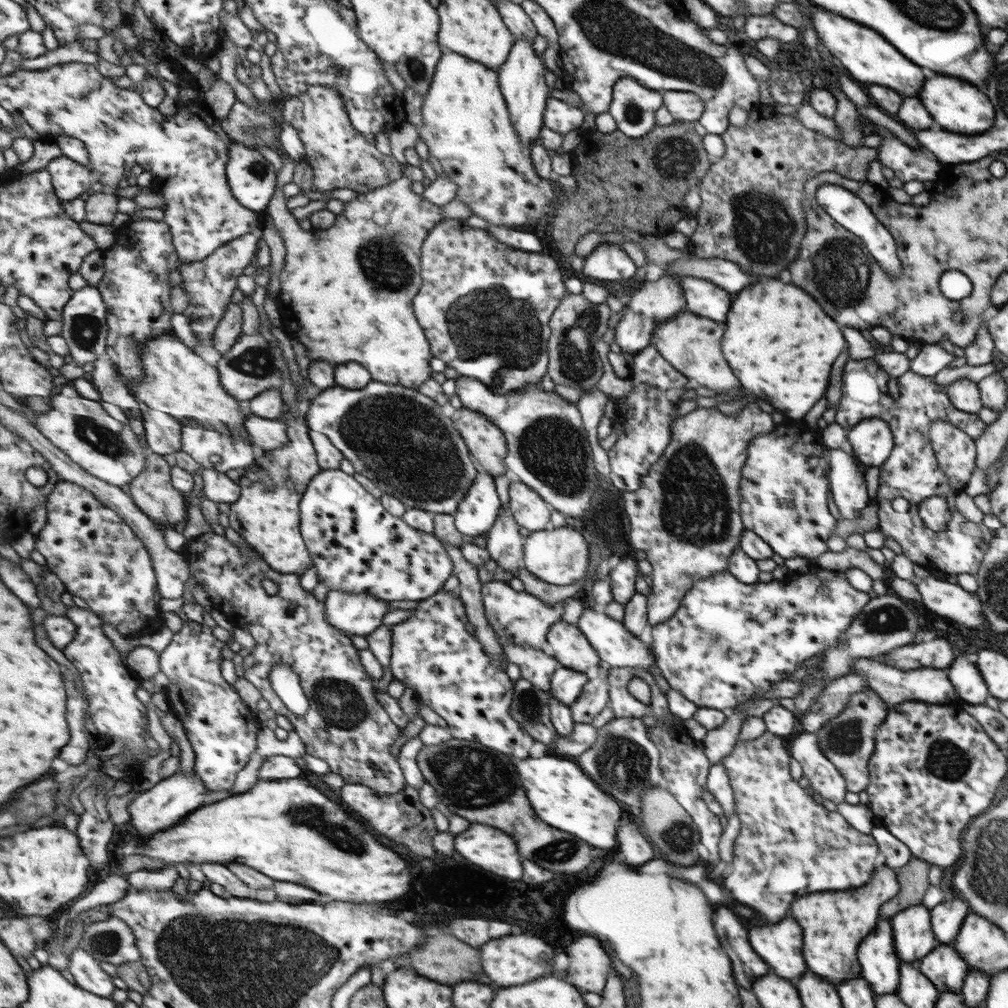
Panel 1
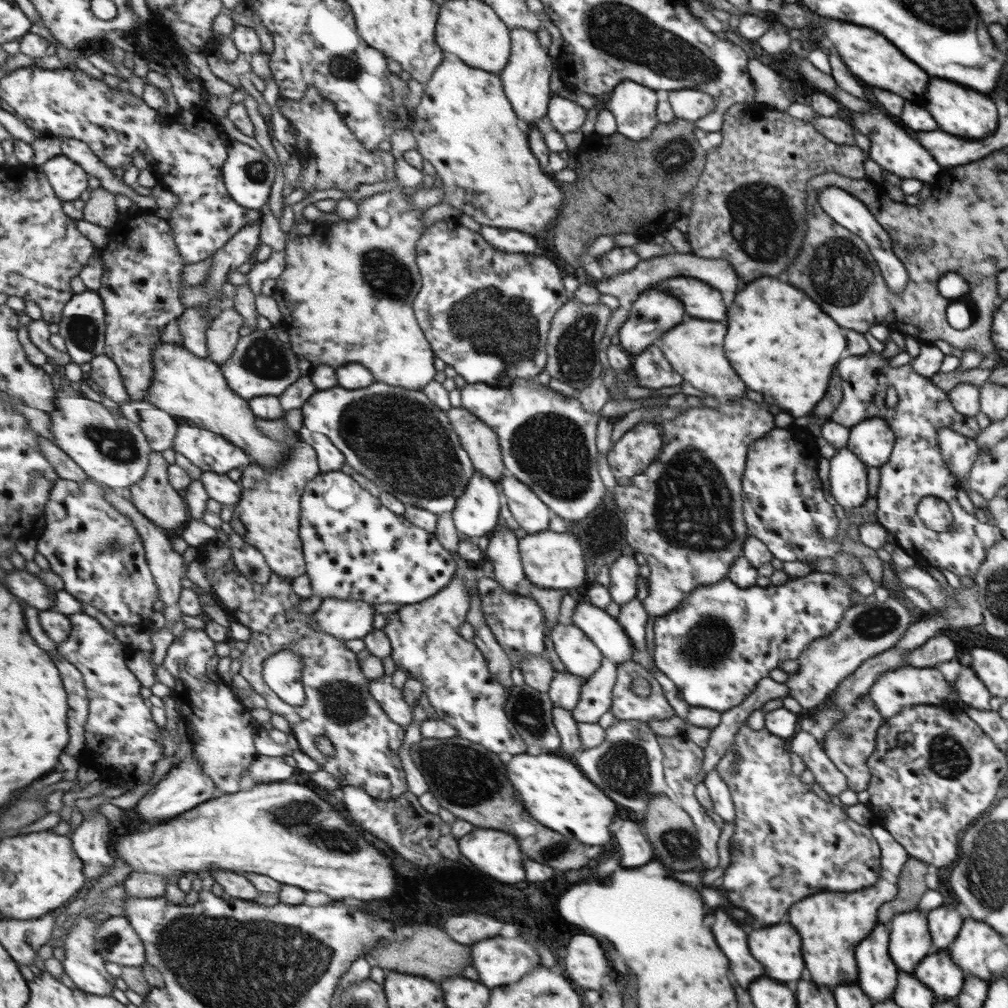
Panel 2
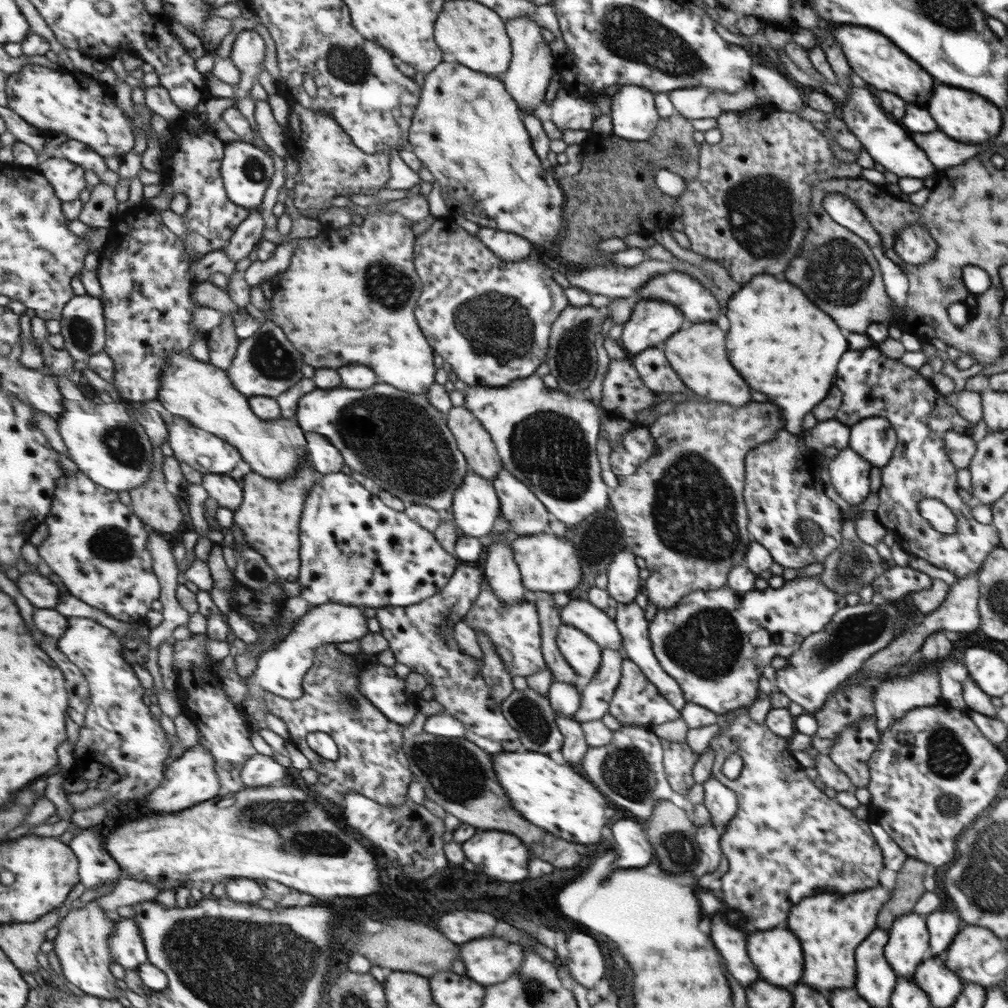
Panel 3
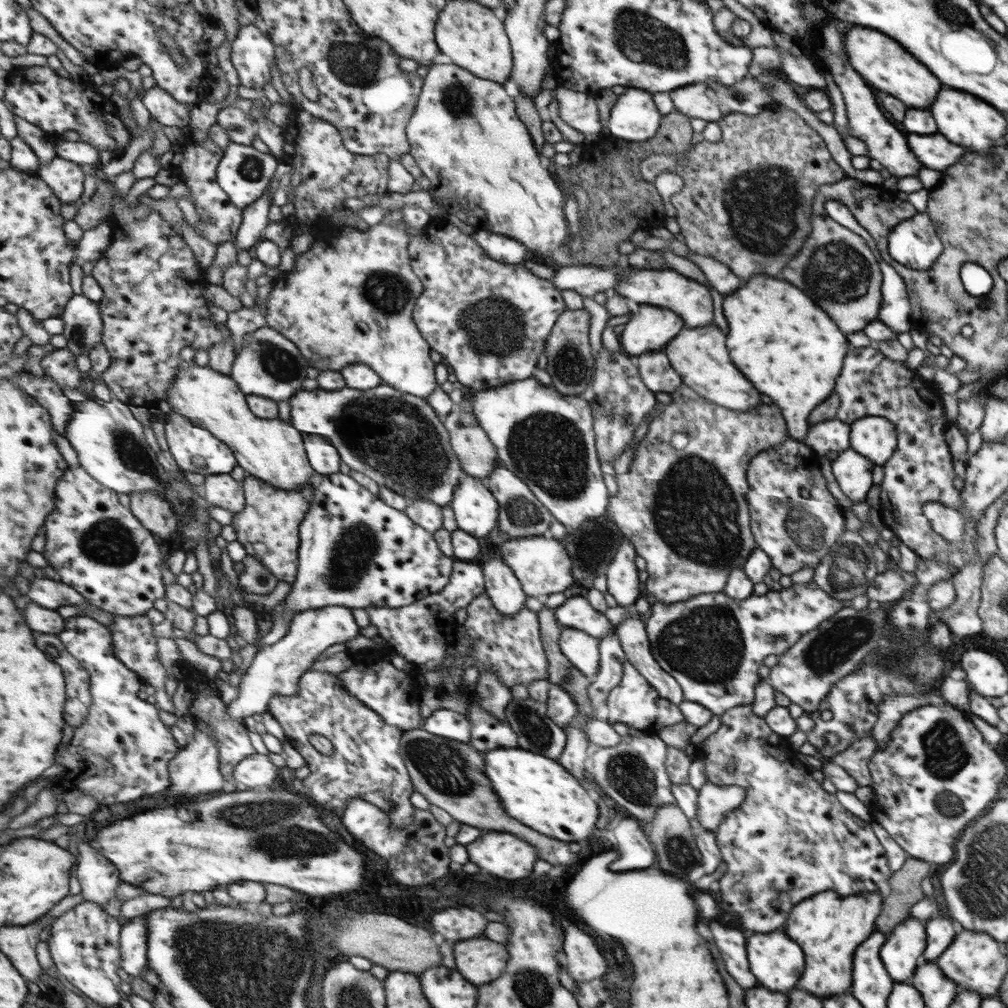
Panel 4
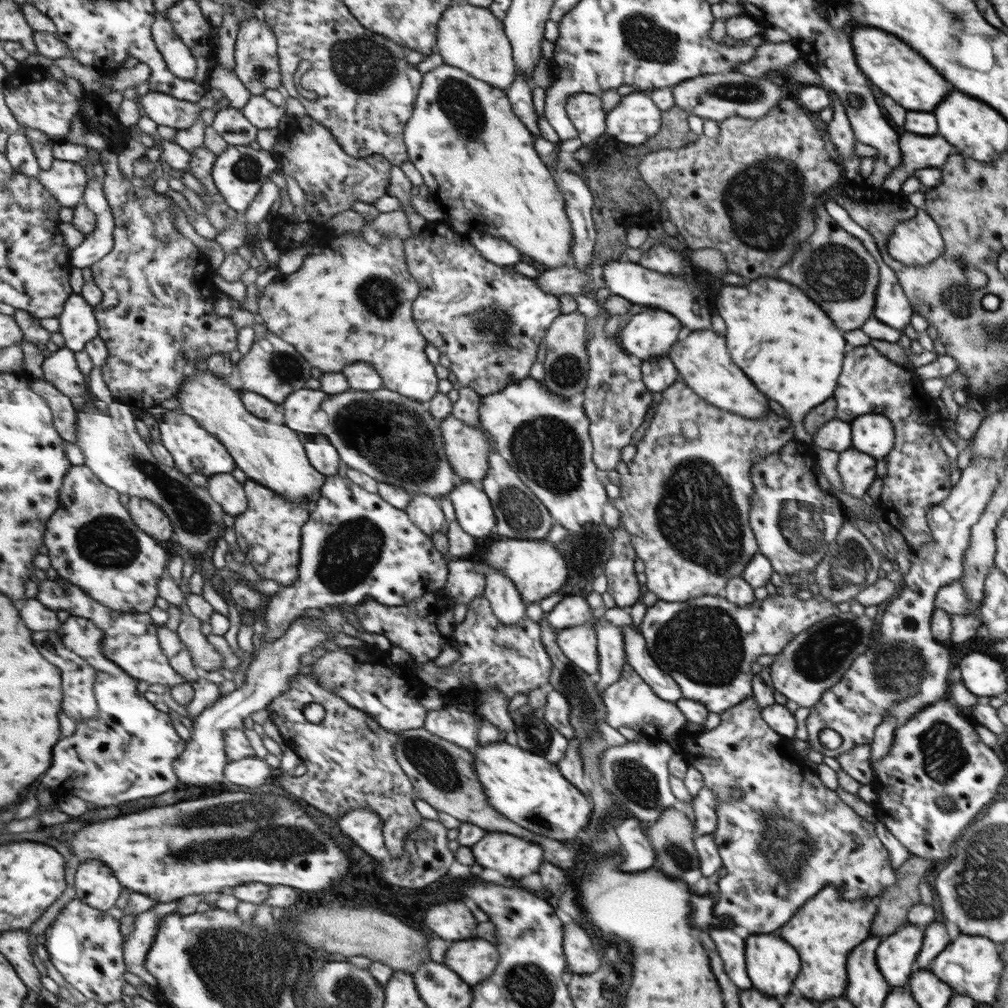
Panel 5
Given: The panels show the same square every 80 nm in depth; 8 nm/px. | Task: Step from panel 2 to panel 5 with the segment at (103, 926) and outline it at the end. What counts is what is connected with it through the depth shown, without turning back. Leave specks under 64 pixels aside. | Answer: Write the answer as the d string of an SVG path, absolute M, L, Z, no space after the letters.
M172 900L158 902L149 912L136 915L134 929L125 942L125 968L154 988L157 988L157 980L146 969L147 955L156 941L162 918L175 910L177 901Z

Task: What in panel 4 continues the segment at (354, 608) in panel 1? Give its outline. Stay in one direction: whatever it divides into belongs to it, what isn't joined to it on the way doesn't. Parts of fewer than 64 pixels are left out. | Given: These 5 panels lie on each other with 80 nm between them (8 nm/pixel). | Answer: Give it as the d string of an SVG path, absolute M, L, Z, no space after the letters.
M329 606L317 610L307 610L294 615L287 633L273 645L264 645L262 636L269 632L272 625L267 612L255 613L259 634L257 634L258 650L238 686L239 695L228 704L228 713L232 719L241 721L253 714L263 715L270 710L271 699L277 695L295 696L300 691L302 676L321 659L321 654L333 646L356 639L361 632L353 610L348 607Z

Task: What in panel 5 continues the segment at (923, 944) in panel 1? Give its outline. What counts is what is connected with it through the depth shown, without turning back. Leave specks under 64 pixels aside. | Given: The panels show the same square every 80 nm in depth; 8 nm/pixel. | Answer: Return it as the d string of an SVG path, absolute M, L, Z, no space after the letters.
M908 922L895 931L893 935L886 936L881 939L881 970L885 972L885 980L890 988L908 986L909 974L911 974L911 966L915 962L915 956L918 956L923 947L924 931L917 925Z

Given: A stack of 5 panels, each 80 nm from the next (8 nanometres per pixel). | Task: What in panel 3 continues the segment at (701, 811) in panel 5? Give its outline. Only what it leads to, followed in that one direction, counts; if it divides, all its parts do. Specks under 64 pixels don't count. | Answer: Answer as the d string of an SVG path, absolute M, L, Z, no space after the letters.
M715 777L702 782L704 790L702 805L710 815L711 826L729 823L737 812L737 795L732 789L723 786Z

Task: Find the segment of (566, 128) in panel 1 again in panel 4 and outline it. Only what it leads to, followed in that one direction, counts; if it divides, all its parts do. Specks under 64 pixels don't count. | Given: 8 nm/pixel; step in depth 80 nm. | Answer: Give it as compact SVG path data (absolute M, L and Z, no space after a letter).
M557 85L553 95L557 97L560 117L565 124L584 134L583 143L598 139L595 134L599 132L601 124L590 93L575 92Z

